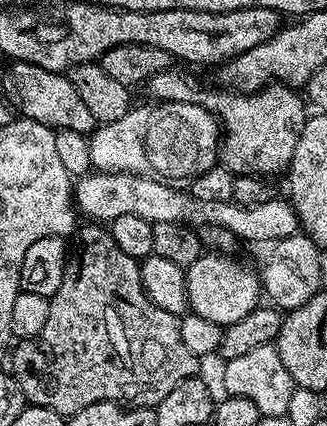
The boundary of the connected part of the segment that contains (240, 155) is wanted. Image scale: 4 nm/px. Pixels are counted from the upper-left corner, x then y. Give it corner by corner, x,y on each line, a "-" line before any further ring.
187,68
163,69
161,73
155,73
146,83
146,89
153,93
157,102
177,101
178,103
194,103
201,105
206,111
216,116
217,122
222,126
222,140
218,145
218,161
225,169
229,169
233,175
242,177
255,177
257,175
272,179
275,173
283,174
287,170
290,159
294,159
294,147
298,147
298,135
302,135
302,127
306,120
304,105
306,101
300,97
291,85
273,83
261,89
259,93
237,93
224,87
216,89
203,89
200,81

